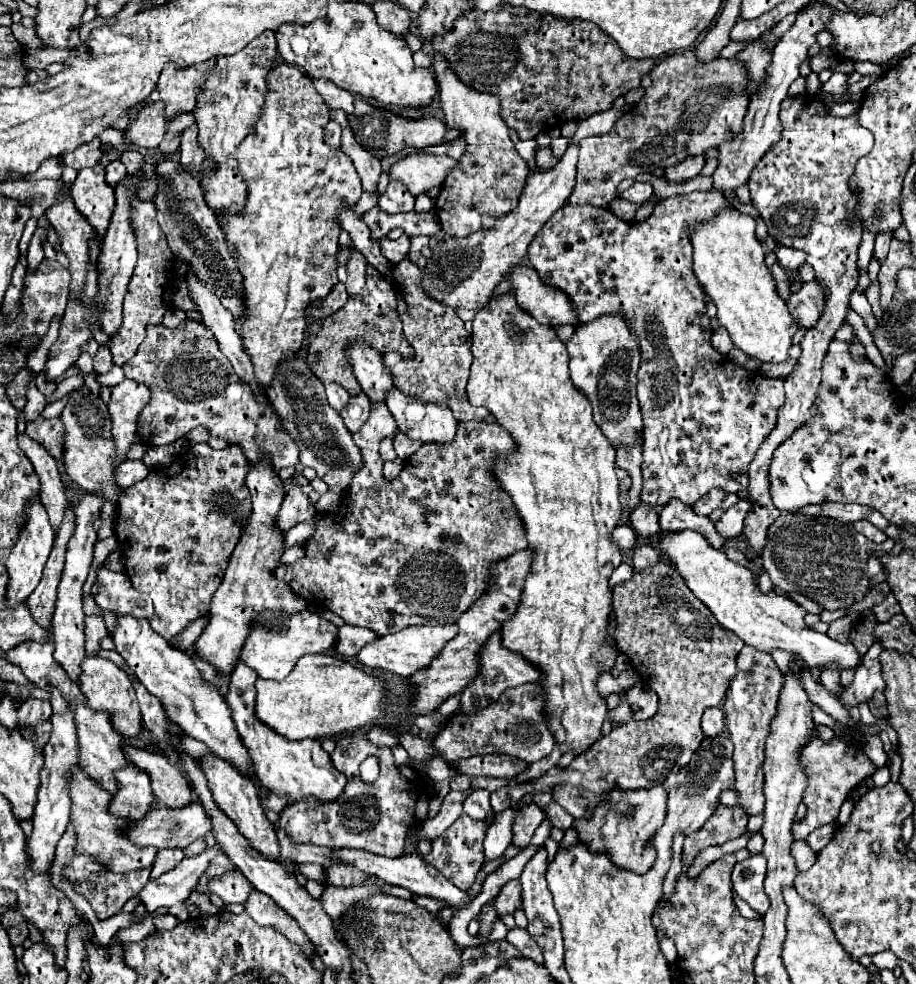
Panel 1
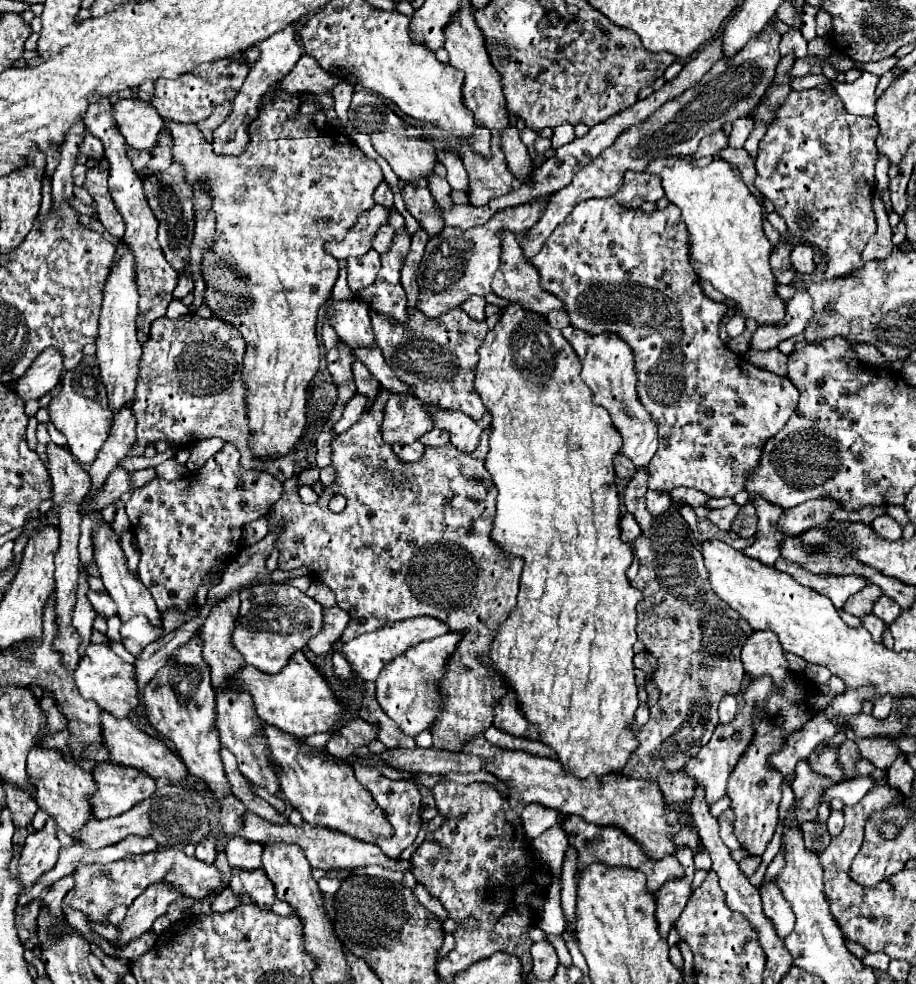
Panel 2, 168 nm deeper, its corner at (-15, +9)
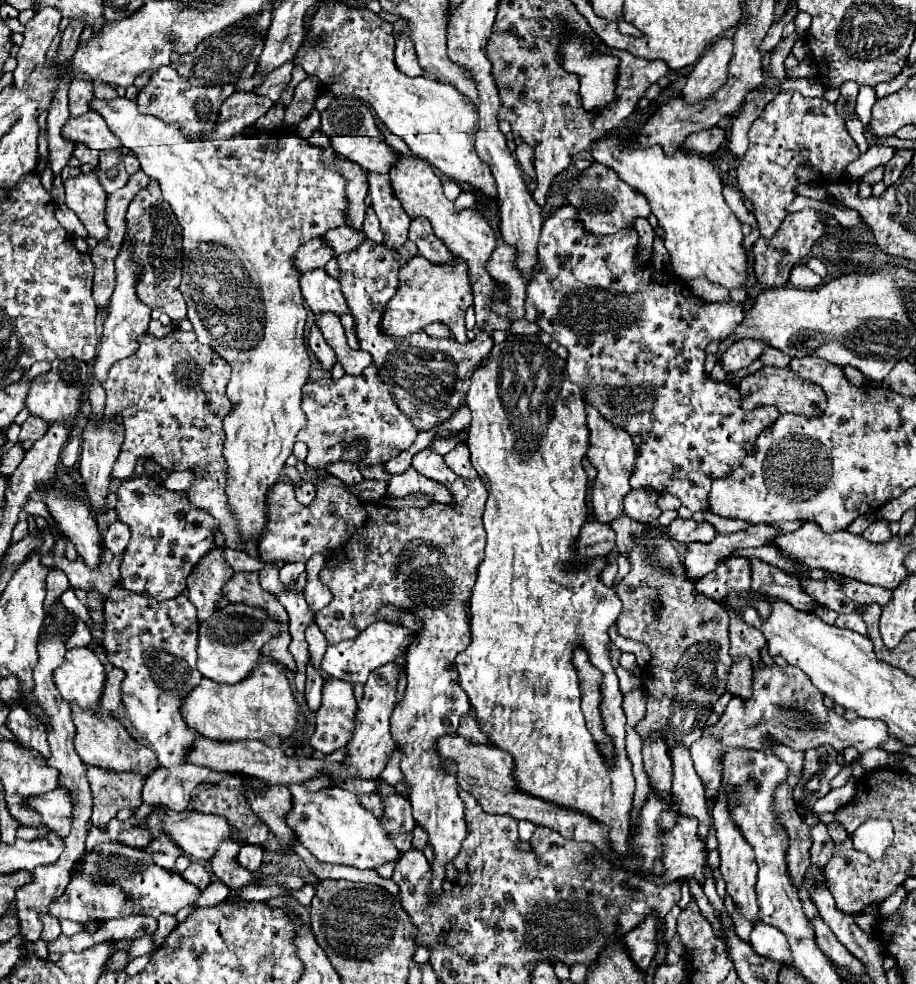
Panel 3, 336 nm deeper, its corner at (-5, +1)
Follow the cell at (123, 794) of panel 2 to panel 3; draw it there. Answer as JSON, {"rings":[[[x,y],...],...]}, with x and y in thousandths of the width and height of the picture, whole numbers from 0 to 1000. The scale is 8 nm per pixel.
{"rings":[[[61,801],[48,809],[39,809],[35,813],[31,813],[31,817],[35,821],[39,821],[46,827],[46,837],[50,841],[55,841],[57,846],[61,846],[63,850],[72,852],[79,835],[81,835],[81,815],[76,811],[76,805],[72,805],[72,801]]]}

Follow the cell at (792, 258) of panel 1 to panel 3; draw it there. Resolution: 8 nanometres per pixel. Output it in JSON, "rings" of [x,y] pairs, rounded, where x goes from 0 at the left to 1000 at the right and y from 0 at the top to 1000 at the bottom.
{"rings":[[[869,268],[862,276],[862,289],[873,291],[873,293],[889,293],[897,287],[893,278],[889,278],[880,268]]]}

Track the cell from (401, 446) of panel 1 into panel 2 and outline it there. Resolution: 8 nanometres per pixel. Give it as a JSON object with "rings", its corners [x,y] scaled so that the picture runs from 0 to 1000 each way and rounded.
{"rings":[[[472,435],[469,439],[465,439],[465,441],[459,445],[459,449],[463,449],[465,453],[487,453],[487,451],[491,449],[491,445],[489,445],[489,441],[487,441],[485,437]]]}

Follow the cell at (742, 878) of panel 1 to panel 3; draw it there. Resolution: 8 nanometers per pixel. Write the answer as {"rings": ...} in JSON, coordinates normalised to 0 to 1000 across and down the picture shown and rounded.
{"rings":[[[828,937],[819,949],[819,959],[830,972],[849,976],[854,980],[862,980],[862,967],[860,967],[858,951],[852,945],[841,943],[841,939]]]}

